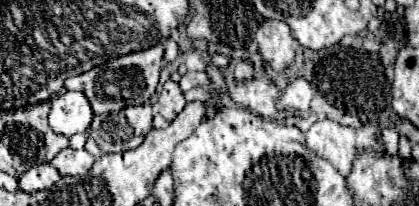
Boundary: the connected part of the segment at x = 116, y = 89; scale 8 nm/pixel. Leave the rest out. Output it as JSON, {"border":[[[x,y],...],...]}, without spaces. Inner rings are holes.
{"border":[[[154,45],[154,47],[150,47],[146,51],[138,51],[138,53],[128,53],[124,57],[112,59],[100,67],[94,67],[82,75],[68,77],[64,87],[70,91],[82,91],[88,97],[92,111],[96,115],[120,111],[130,105],[144,105],[144,103],[148,103],[150,95],[156,89],[158,75],[162,69],[162,55],[164,55],[162,45]]]}

